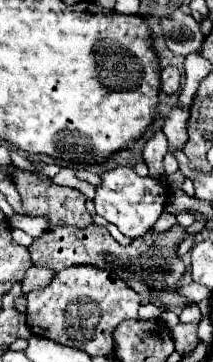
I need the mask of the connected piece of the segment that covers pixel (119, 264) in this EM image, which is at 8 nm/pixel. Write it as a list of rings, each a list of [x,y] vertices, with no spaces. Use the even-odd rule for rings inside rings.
[[[96,224],[88,226],[86,230],[78,230],[72,226],[60,226],[60,228],[44,232],[40,238],[36,238],[34,244],[30,246],[30,254],[32,254],[34,266],[62,270],[62,268],[76,266],[76,264],[92,264],[92,266],[100,266],[104,270],[116,272],[124,280],[128,280],[132,276],[140,278],[148,286],[152,286],[154,280],[158,286],[160,284],[164,286],[164,282],[166,282],[166,290],[170,290],[184,276],[184,264],[174,248],[174,242],[178,242],[184,236],[186,236],[184,228],[172,226],[172,230],[168,230],[168,232],[146,234],[142,238],[136,238],[130,246],[122,246],[110,236],[110,232],[106,228],[96,226]]]

